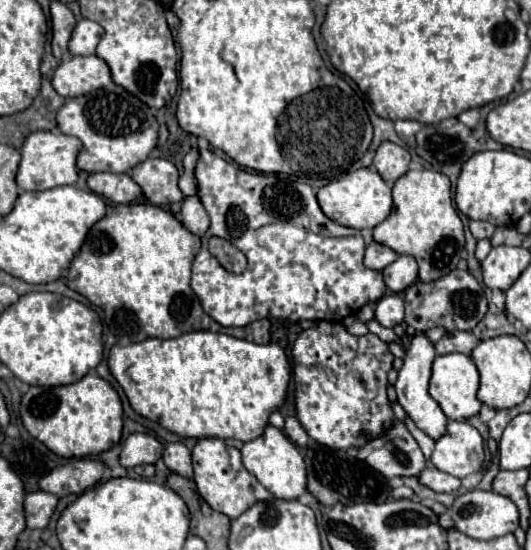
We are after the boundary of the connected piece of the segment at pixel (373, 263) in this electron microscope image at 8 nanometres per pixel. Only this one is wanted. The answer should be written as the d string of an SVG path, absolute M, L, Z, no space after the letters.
M372 241L372 243L366 247L364 265L370 267L370 269L382 271L382 269L384 269L386 265L390 265L396 257L398 257L398 255L396 255L390 247L386 247L386 245L378 243L378 241Z

